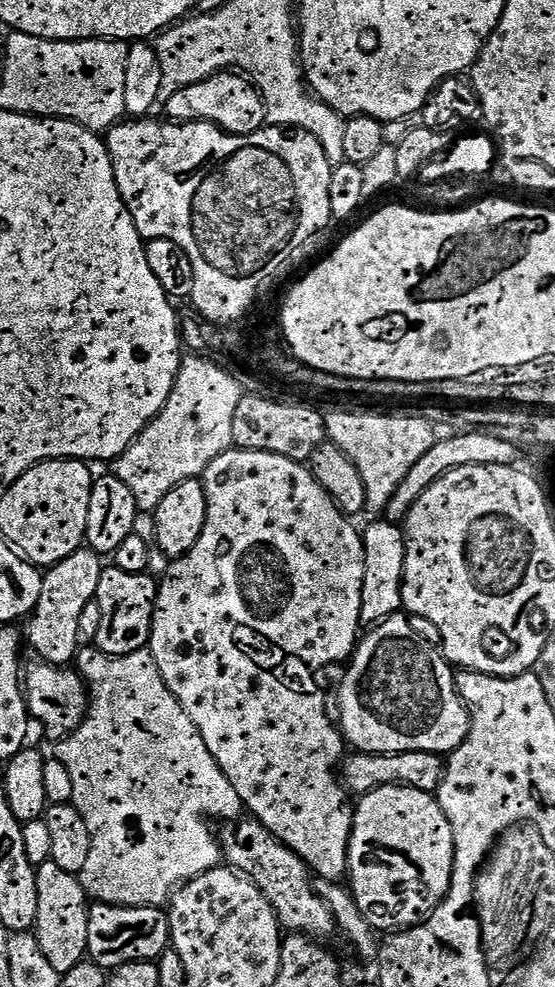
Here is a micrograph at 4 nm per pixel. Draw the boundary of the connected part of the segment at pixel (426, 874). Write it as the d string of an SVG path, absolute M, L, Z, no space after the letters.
M387 784L375 788L372 792L365 792L359 797L360 805L355 805L352 813L352 837L348 843L348 870L347 875L352 876L351 895L356 900L357 908L373 929L388 928L384 930L403 930L427 920L429 914L444 901L448 887L452 881L452 867L454 866L454 834L450 830L450 822L446 814L440 809L439 799L424 788L407 788L405 784Z

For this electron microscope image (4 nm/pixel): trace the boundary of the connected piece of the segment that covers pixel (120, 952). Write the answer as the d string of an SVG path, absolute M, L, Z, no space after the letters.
M93 903L88 909L88 956L99 968L111 970L122 962L157 961L169 951L172 935L168 913L159 907L135 908L121 904Z

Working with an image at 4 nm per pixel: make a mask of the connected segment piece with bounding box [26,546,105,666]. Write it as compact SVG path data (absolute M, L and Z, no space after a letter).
M82 546L43 573L42 598L38 598L38 606L33 610L26 627L27 647L33 648L43 663L68 666L75 661L82 647L78 642L78 617L82 615L82 610L86 610L88 603L96 598L98 578L102 578L104 569L100 553Z

